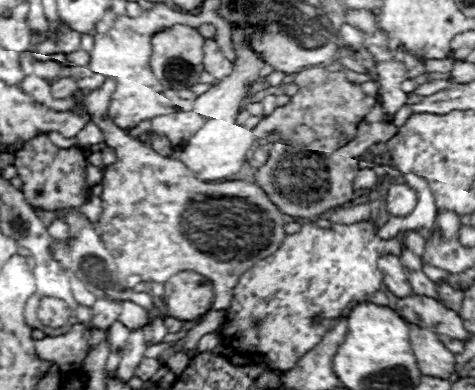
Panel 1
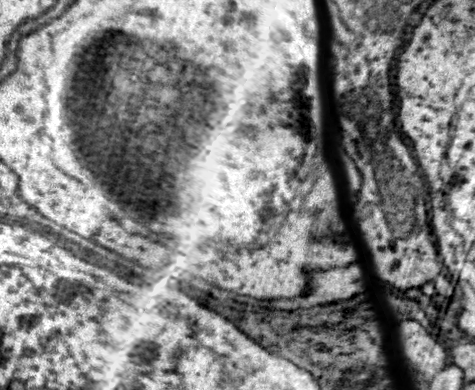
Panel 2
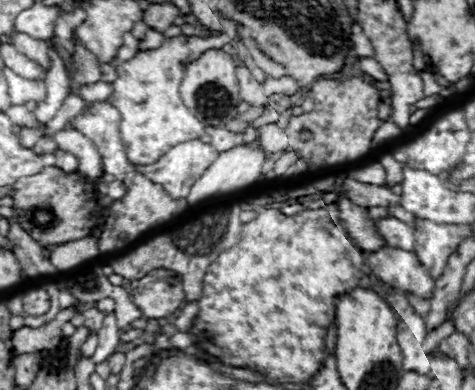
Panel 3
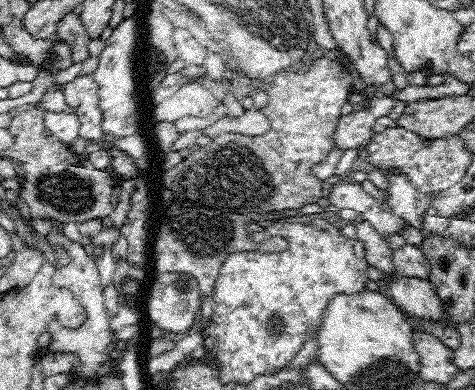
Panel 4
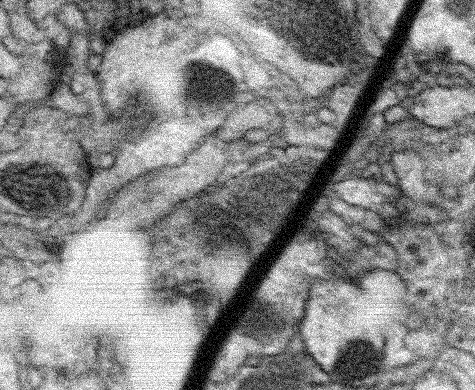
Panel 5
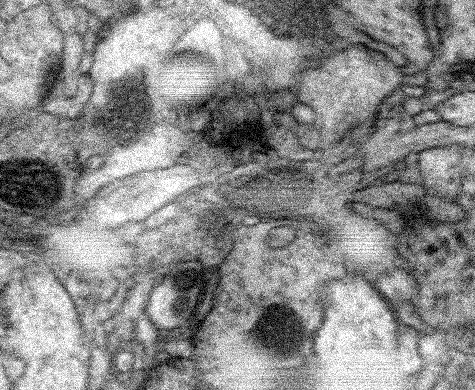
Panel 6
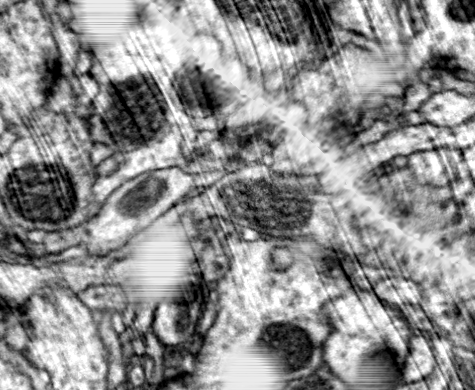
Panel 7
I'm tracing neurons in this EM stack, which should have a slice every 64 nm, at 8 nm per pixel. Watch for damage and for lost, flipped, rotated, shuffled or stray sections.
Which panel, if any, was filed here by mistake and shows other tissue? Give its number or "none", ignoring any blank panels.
2

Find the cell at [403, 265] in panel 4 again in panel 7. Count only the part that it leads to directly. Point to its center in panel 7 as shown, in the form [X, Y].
[367, 277]

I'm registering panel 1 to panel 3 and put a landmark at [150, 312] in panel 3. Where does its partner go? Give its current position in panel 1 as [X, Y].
[181, 317]

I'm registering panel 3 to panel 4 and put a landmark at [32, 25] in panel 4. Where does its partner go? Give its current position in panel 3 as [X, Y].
[31, 24]

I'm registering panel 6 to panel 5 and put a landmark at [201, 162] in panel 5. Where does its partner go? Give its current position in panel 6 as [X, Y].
[190, 163]

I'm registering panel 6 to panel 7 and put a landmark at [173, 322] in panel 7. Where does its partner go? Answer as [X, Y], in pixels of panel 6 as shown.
[170, 307]

